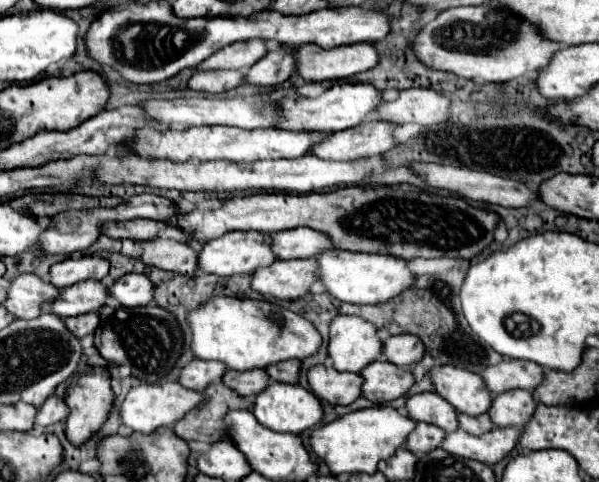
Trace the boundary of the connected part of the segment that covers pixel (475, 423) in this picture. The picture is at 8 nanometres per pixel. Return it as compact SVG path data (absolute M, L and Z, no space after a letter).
M459 415L459 425L461 425L461 429L465 429L471 435L483 435L483 433L489 433L493 429L489 415L479 415L479 417Z

